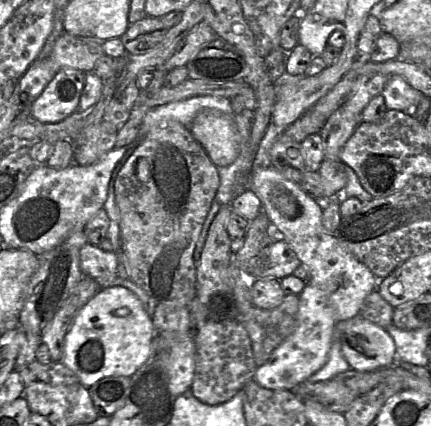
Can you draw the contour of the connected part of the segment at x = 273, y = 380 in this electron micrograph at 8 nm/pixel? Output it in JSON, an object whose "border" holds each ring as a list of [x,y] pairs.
{"border":[[[306,282],[299,297],[296,328],[271,354],[268,361],[256,369],[254,380],[271,390],[292,390],[305,382],[326,363],[337,321],[326,293]]]}

